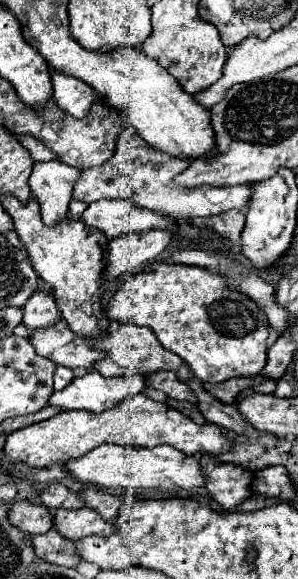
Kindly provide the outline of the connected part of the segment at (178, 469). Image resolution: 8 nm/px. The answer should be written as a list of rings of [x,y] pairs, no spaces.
[[[101,444],[87,452],[81,460],[71,460],[67,470],[81,482],[95,484],[99,488],[201,488],[205,476],[195,456],[187,456],[173,446],[141,448],[141,446],[115,446]]]

